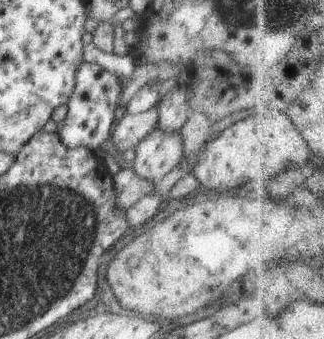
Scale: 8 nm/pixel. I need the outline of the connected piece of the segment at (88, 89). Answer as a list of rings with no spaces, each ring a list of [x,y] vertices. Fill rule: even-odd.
[[[83,62],[76,71],[76,84],[68,99],[68,112],[65,125],[59,133],[68,148],[86,147],[87,149],[107,149],[111,141],[111,127],[115,121],[115,109],[120,103],[122,93],[121,79],[105,70],[99,64]]]

